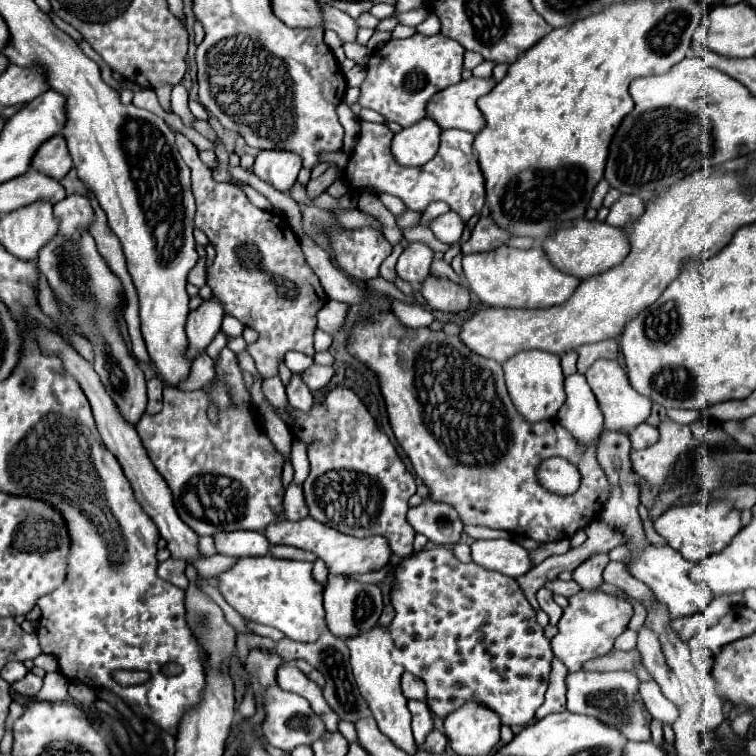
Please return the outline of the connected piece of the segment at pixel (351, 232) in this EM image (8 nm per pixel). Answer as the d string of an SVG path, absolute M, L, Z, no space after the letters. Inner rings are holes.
M368 225L360 229L330 229L328 241L338 265L356 279L378 277L382 261L392 253L392 245L382 231Z

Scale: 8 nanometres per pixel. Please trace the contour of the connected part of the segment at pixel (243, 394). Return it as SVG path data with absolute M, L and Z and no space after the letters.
M228 347L222 349L220 359L216 361L216 371L218 371L218 377L214 379L214 383L224 381L230 387L232 399L236 403L248 403L250 401L250 393L246 391L244 381L242 381L242 369L236 363L236 355Z

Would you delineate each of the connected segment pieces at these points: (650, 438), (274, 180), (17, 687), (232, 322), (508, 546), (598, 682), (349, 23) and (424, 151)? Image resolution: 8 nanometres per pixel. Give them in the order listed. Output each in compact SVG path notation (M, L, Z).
M642 423L642 425L638 425L636 429L630 431L632 449L644 449L648 445L654 445L656 441L658 441L658 429L650 427L648 423Z
M260 151L254 163L254 173L282 193L288 193L300 169L302 159L296 153L288 151Z
M28 673L24 679L14 683L14 691L18 691L24 697L36 697L40 689L42 689L42 679L36 677L34 673Z
M226 315L224 317L224 323L222 323L222 331L226 333L226 335L230 335L230 337L238 337L238 335L242 335L242 323L238 321L238 319L234 319L234 317L230 317L230 315Z
M490 539L472 543L472 561L484 569L498 571L508 577L520 577L528 573L528 551L510 539Z
M576 671L566 677L566 687L568 687L568 711L592 715L608 725L614 725L622 731L626 739L634 739L634 741L650 739L652 715L646 711L640 699L638 679L634 671L616 671L616 673Z
M318 3L318 7L322 7L322 15L324 15L324 25L326 29L332 29L340 35L340 39L344 43L350 43L350 41L356 41L356 23L350 15L342 13L340 9L336 7L326 7L324 3Z
M424 117L412 127L406 127L398 135L394 135L392 141L392 155L400 165L408 167L420 167L428 163L440 145L442 129L436 121Z

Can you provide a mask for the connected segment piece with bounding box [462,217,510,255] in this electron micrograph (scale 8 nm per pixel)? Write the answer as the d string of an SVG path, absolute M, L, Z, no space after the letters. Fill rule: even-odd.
M484 217L476 223L472 229L470 239L462 245L462 253L480 253L480 251L492 251L508 241L508 231L496 227L490 217Z

